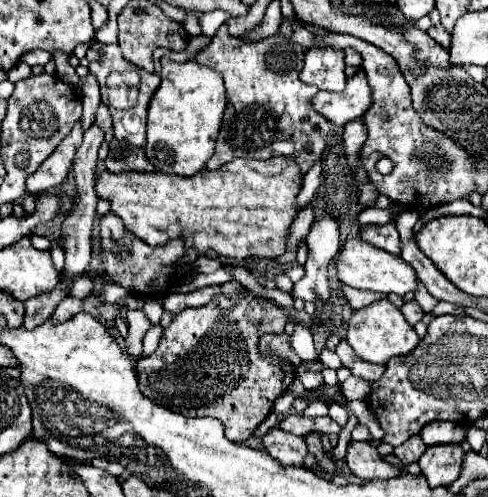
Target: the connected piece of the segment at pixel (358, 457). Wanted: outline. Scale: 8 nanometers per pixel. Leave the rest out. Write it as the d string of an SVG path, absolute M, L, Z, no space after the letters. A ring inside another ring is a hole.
M351 442L345 462L349 470L361 480L391 480L403 472L403 468L385 462L377 448L369 442Z

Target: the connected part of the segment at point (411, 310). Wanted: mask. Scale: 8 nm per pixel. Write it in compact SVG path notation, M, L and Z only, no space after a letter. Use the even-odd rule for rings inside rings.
M409 300L409 302L405 302L405 304L401 306L401 312L403 312L405 320L407 320L411 326L417 324L417 322L423 318L423 308L417 304L417 300Z

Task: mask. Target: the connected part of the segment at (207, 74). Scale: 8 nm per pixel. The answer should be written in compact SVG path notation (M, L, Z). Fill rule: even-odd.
M163 56L161 66L161 84L149 104L145 154L159 172L193 176L205 168L215 150L215 140L227 108L223 78L195 60L179 64Z

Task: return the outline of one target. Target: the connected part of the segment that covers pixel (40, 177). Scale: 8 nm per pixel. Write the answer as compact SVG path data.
M77 122L75 128L67 134L67 140L59 144L59 152L55 152L55 156L51 156L51 160L47 160L47 164L43 164L43 168L39 168L35 176L27 178L27 194L41 194L51 188L57 188L69 174L75 150L79 148L81 140L83 140L83 128Z

